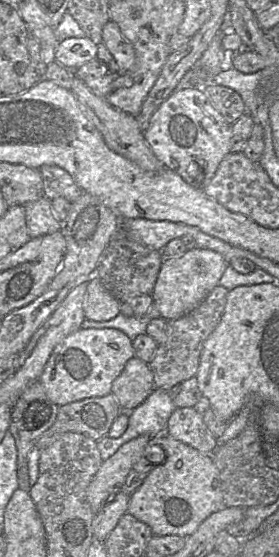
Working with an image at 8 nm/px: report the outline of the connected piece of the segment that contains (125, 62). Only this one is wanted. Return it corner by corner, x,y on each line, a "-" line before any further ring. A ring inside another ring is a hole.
111,19
103,27
102,42
113,55
118,65
119,73
129,73
136,63
135,49
124,37
120,27

